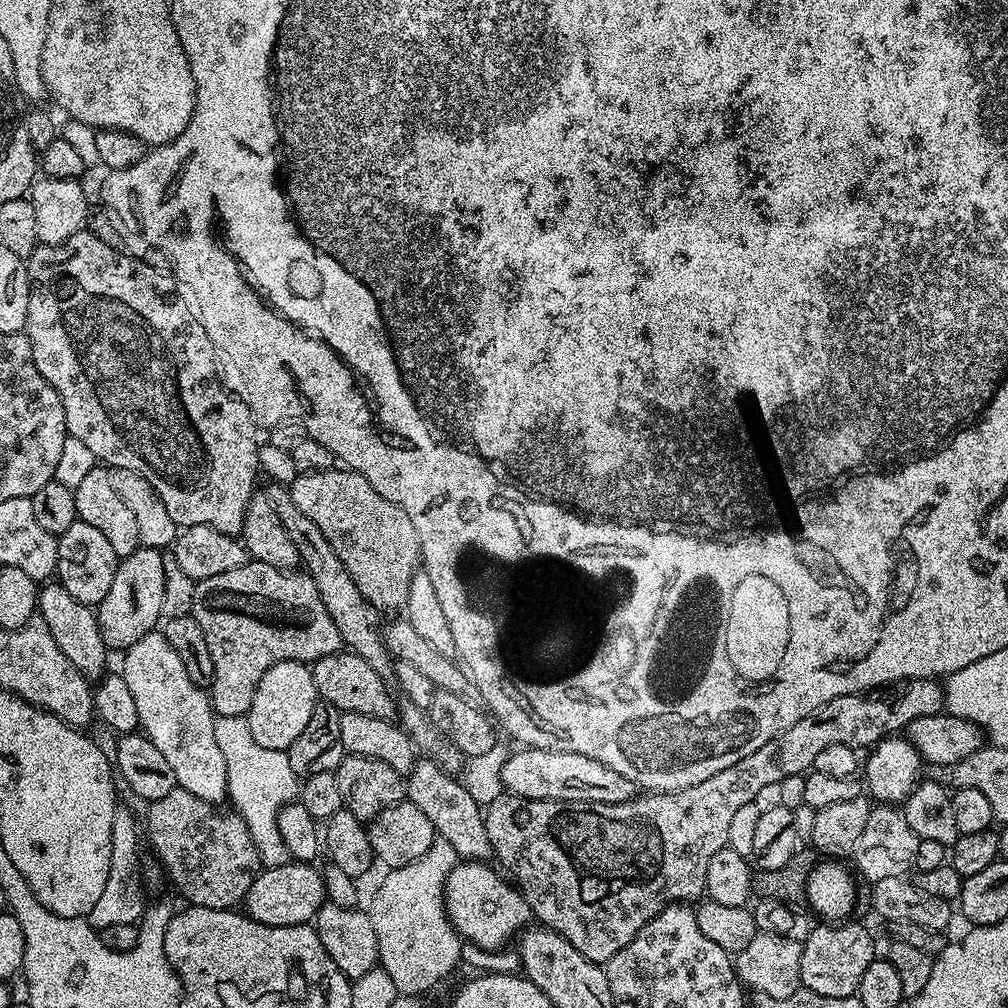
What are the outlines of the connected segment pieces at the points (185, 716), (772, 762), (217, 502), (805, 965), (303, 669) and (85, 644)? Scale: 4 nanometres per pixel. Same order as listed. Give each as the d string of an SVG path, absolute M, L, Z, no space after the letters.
M153 630L146 633L138 642L134 642L123 653L124 669L122 675L130 690L130 698L134 698L134 706L138 708L138 718L143 735L151 738L154 746L162 750L162 754L170 762L174 770L174 778L179 787L190 790L194 798L202 798L214 805L221 803L228 794L226 778L226 758L222 758L222 750L218 750L218 738L214 738L216 716L212 710L209 693L201 685L196 684L190 674L186 674L186 666L182 666L182 658L178 658L178 650L170 646L163 631Z
M939 679L895 680L893 684L886 684L883 688L873 688L870 692L846 694L826 702L818 710L814 710L814 714L806 714L806 718L802 718L802 722L794 722L794 726L790 726L784 732L779 732L770 742L766 742L766 746L754 750L754 754L746 754L746 758L736 760L734 766L726 766L726 770L718 770L718 774L710 774L710 778L706 778L706 782L698 782L698 786L690 786L677 792L653 791L651 794L637 794L632 800L626 802L531 800L521 796L502 794L498 798L494 798L494 802L490 802L484 808L486 835L490 837L492 856L495 859L500 859L501 865L499 864L499 867L511 877L515 887L520 889L530 906L533 917L543 927L548 928L551 932L562 934L562 938L566 938L566 942L570 942L570 946L574 946L574 950L578 950L578 954L582 954L587 960L593 960L595 964L604 966L607 965L610 958L614 958L614 954L618 954L618 950L630 946L630 942L634 942L634 938L642 930L642 926L650 923L663 908L667 908L670 904L696 902L705 895L706 866L710 862L710 858L714 858L714 854L718 854L718 850L726 847L730 834L730 822L740 807L755 802L758 797L765 795L766 790L775 789L786 778L807 773L812 768L814 758L818 758L819 752L826 750L826 746L841 744L857 750L868 750L879 744L881 740L889 739L893 734L903 733L910 722L914 722L914 718L922 718L926 714L938 714L943 711L945 711L944 685Z
M81 230L66 238L60 244L40 244L27 257L28 270L28 309L24 332L28 337L34 362L38 366L38 374L54 386L58 398L62 398L62 406L66 414L68 435L82 442L90 450L101 465L109 469L125 468L142 474L154 486L154 490L162 498L170 518L181 529L190 526L210 526L227 536L239 537L244 519L246 506L257 491L256 476L260 472L260 444L256 440L257 421L248 409L243 399L224 392L220 385L220 368L216 365L218 353L214 342L210 342L210 334L200 324L200 317L194 311L193 305L180 297L181 289L177 281L167 271L159 272L152 264L144 260L135 260L132 256L123 256L120 248L111 248L87 230Z
M824 922L813 927L807 938L802 941L802 974L800 983L803 987L814 990L826 998L846 998L855 996L860 991L862 974L866 966L877 959L878 952L872 945L872 936L860 924L851 922Z
M283 660L266 674L262 674L262 682L252 689L252 705L246 717L250 726L250 734L258 746L266 746L266 750L287 750L306 730L306 722L310 722L310 714L314 714L318 703L311 667L298 660Z
M48 582L38 592L38 616L58 642L62 654L70 658L70 662L83 674L85 680L96 682L105 675L107 668L104 667L108 664L110 649L102 638L96 613L89 605L78 602L78 598L73 598L70 590L66 590L58 582Z

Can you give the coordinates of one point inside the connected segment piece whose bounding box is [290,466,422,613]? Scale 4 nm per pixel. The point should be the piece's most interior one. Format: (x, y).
(374, 537)

